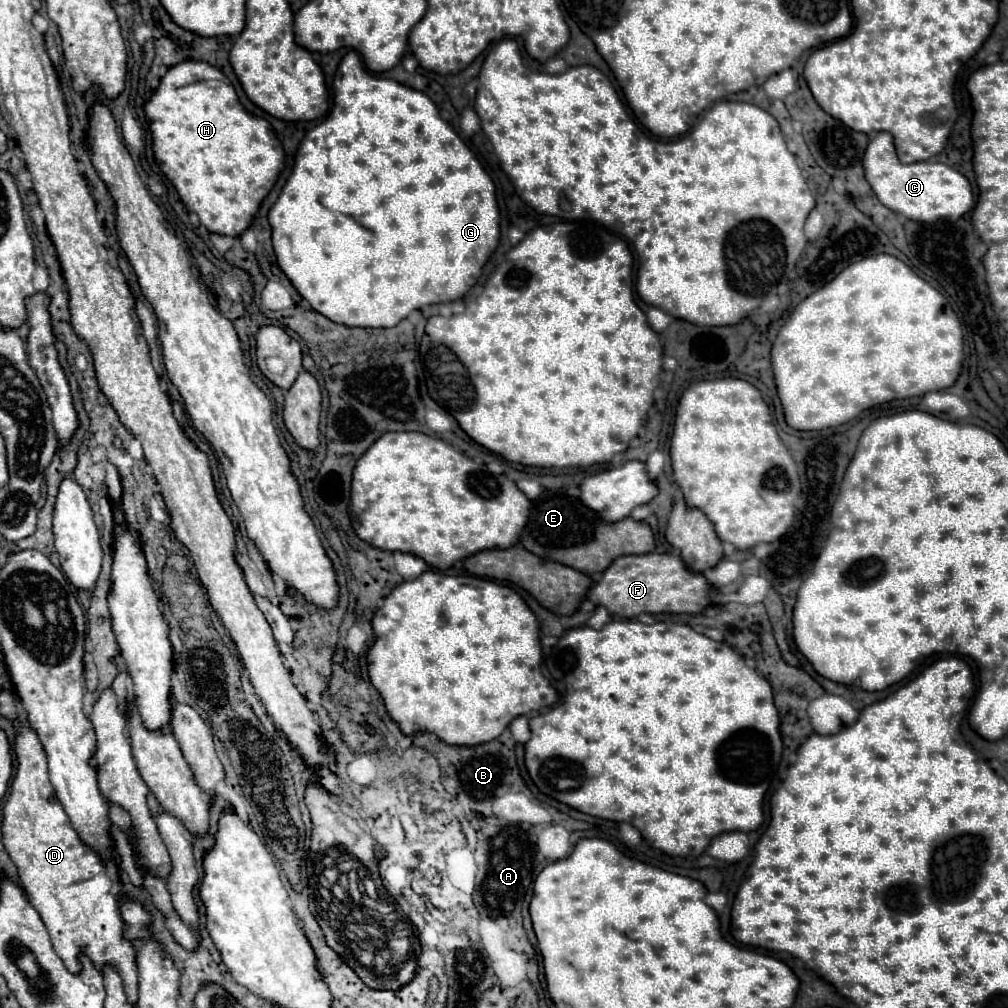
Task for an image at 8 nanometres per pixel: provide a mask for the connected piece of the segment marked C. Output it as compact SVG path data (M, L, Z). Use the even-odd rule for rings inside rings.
M878 132L866 148L864 172L878 200L916 222L936 222L936 220L958 220L974 206L972 186L966 176L942 162L914 162L902 164L896 156L894 138L888 132Z

